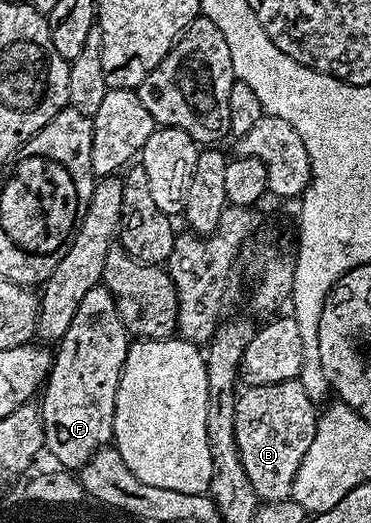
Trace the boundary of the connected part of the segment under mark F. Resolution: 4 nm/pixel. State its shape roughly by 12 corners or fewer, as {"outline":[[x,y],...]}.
{"outline":[[81,298],[41,392],[43,442],[78,470],[112,443],[129,333]]}

